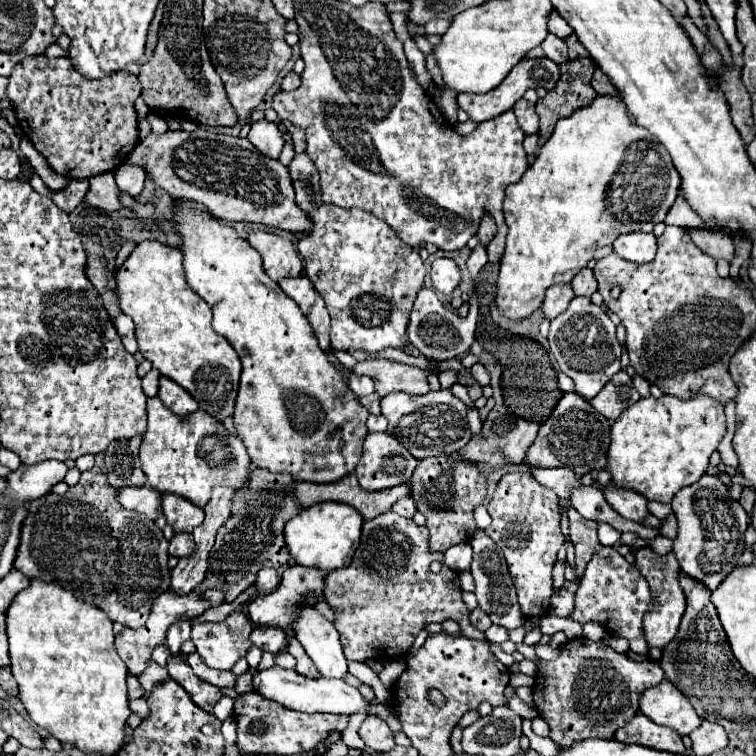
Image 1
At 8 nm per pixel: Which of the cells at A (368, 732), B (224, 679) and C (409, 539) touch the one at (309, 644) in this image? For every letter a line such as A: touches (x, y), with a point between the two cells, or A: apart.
A: apart
B: apart
C: touches (340, 641)

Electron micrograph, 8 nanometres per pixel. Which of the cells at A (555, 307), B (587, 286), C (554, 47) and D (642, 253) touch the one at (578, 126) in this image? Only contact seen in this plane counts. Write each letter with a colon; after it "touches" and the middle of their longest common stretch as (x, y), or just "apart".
A: touches (548, 287)
B: touches (577, 273)
C: apart
D: touches (631, 232)

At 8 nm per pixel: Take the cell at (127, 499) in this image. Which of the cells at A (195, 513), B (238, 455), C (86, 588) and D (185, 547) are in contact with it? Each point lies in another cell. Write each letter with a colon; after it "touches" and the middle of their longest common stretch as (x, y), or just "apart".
A: touches (161, 504)
B: touches (155, 487)
C: touches (130, 509)
D: apart

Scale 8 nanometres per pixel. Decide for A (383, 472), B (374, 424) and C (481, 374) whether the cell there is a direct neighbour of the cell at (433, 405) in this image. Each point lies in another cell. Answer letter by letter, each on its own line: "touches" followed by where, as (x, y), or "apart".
A: touches (403, 445)
B: touches (385, 419)
C: apart

